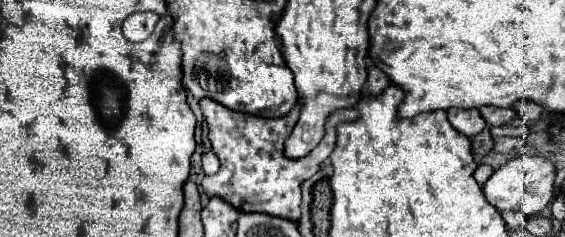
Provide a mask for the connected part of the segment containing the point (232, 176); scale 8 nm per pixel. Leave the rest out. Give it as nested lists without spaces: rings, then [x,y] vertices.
[[[201,99],[201,111],[205,115],[209,127],[209,141],[215,155],[221,161],[221,169],[211,175],[203,177],[201,187],[205,195],[221,197],[235,209],[243,213],[267,213],[283,219],[297,221],[299,219],[299,205],[301,205],[301,183],[313,177],[319,165],[331,155],[337,141],[337,125],[359,119],[357,109],[343,109],[335,111],[331,119],[327,119],[327,131],[323,141],[303,159],[287,159],[283,155],[283,143],[293,131],[293,125],[299,115],[299,103],[287,117],[281,119],[261,119],[249,113],[231,111],[217,101]]]

